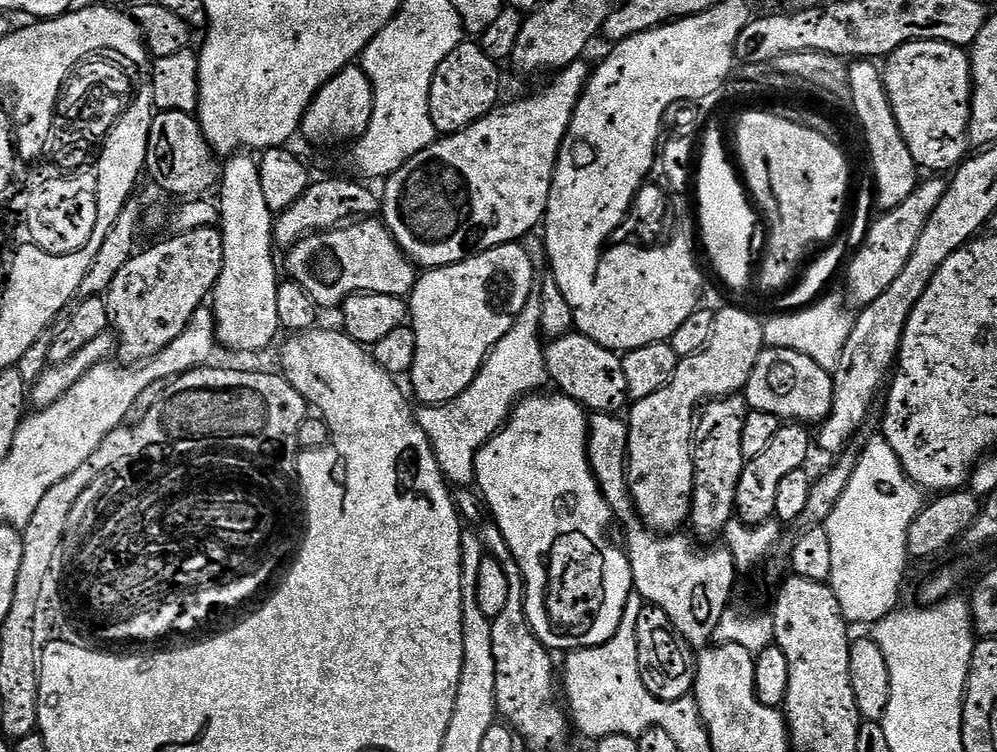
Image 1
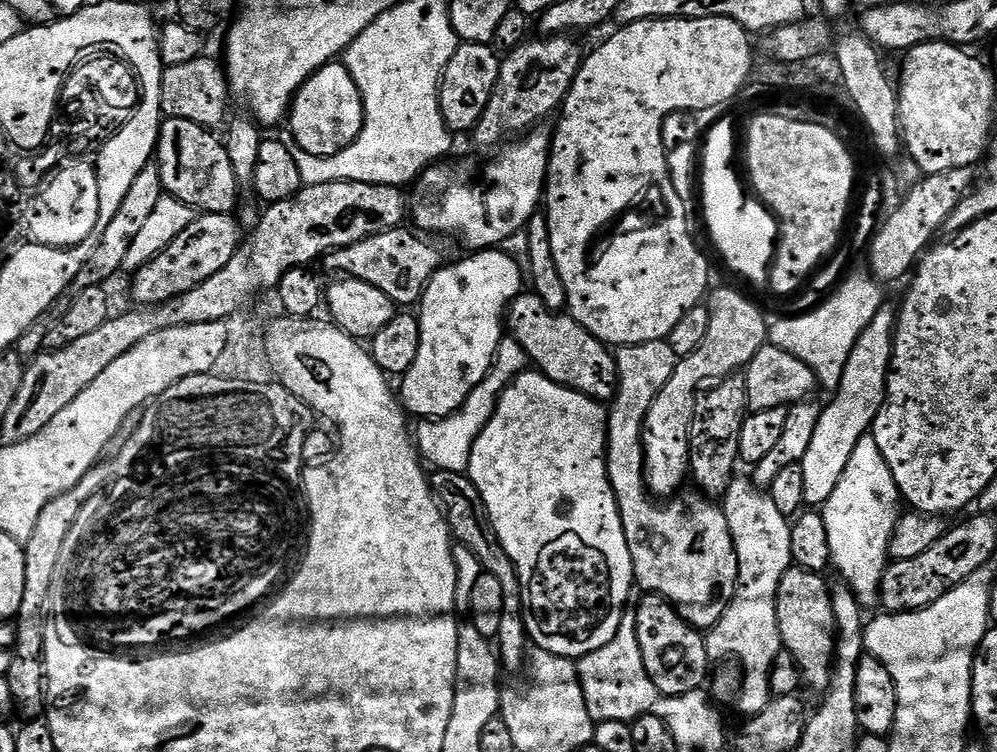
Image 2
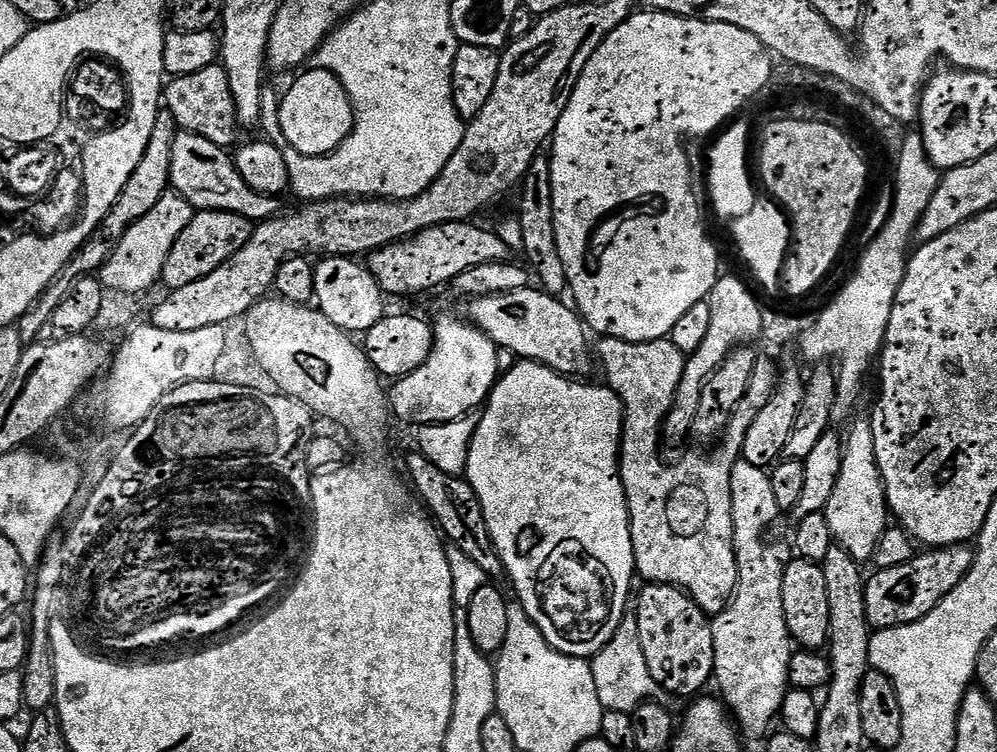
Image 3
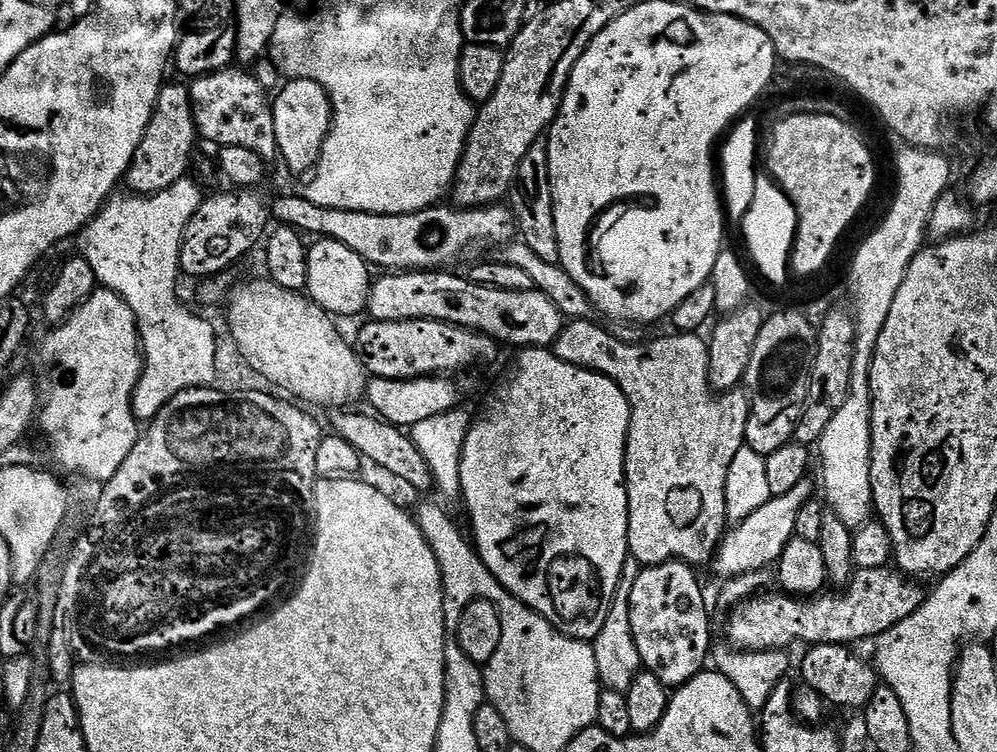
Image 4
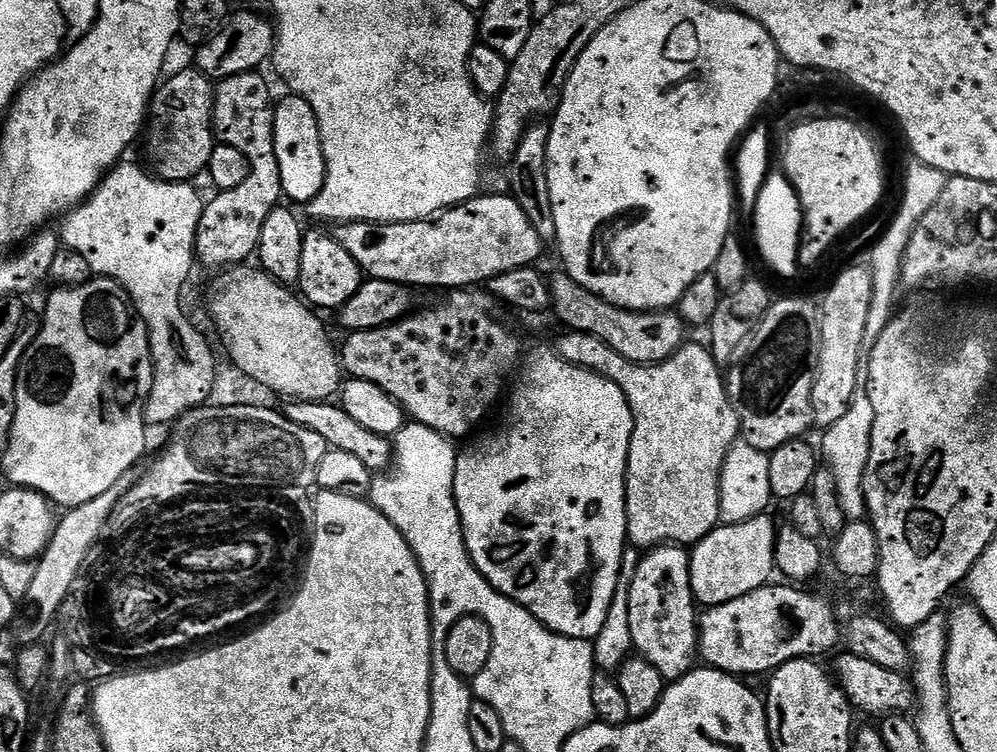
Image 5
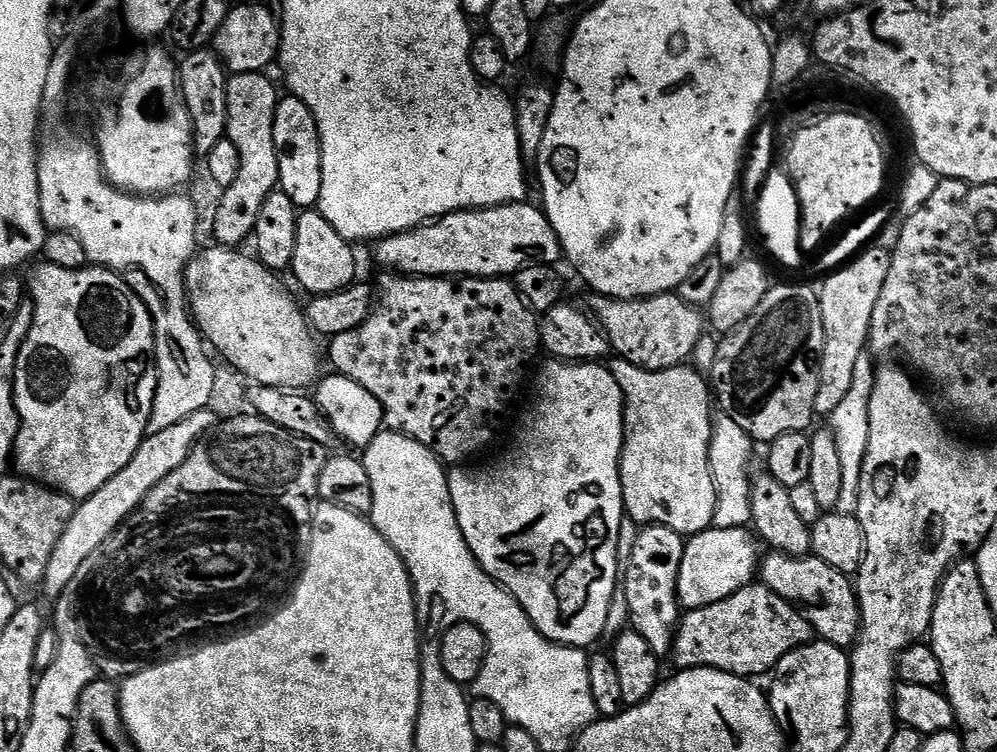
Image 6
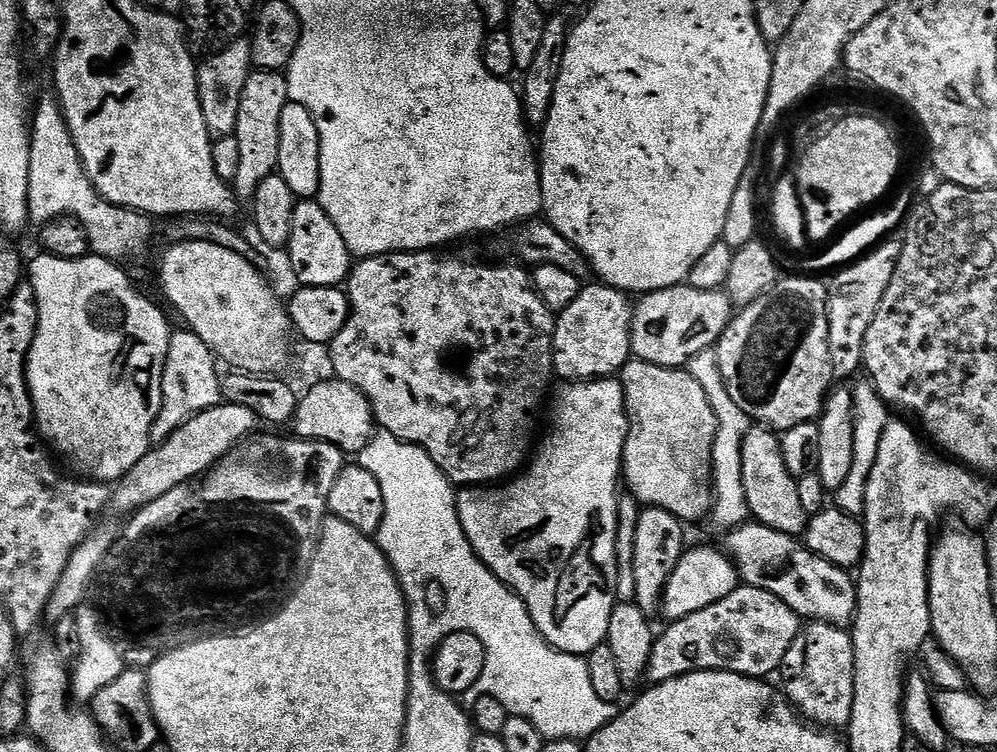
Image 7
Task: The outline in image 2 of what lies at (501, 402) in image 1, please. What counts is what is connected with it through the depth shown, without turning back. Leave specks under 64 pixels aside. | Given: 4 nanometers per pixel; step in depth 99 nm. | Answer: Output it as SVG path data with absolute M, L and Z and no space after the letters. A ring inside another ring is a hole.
M511 338L501 340L500 349L496 351L496 360L488 371L488 377L482 382L478 382L478 386L474 386L470 398L466 398L466 402L457 412L439 418L424 418L417 423L420 424L417 428L415 425L414 443L421 457L429 465L432 463L433 469L467 473L474 442L486 426L486 422L490 422L490 418L498 406L498 398L504 393L506 385L525 371L529 364L526 350L522 350L522 346L517 340Z

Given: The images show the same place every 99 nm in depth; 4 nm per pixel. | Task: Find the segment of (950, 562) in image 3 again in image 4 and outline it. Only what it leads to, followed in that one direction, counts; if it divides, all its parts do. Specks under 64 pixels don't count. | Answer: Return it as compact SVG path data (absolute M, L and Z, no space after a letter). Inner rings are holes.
M887 567L879 568L878 570L853 571L852 579L848 581L843 591L836 590L836 593L832 593L831 590L828 590L823 594L817 594L811 598L797 598L787 594L779 594L780 596L763 596L763 594L757 594L737 604L735 608L731 609L729 616L732 617L728 620L728 637L726 637L726 640L731 647L745 652L774 652L777 650L788 650L791 649L790 646L795 642L795 640L801 640L801 642L804 643L804 646L811 646L814 644L846 644L852 646L855 645L855 640L869 640L869 642L872 642L879 638L883 632L890 631L898 622L910 618L910 614L914 614L922 605L924 605L926 599L925 589L920 589L916 584L919 583L917 583L915 579L905 576L899 571L893 570L891 567Z

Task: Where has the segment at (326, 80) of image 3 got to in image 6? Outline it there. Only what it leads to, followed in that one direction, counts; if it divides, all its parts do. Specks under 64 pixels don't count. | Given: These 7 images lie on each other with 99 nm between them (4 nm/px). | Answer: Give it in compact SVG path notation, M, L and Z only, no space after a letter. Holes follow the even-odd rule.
M291 94L277 99L274 114L274 146L278 150L278 170L280 171L279 191L294 202L297 209L312 210L320 203L322 194L322 150L318 126L310 106Z

